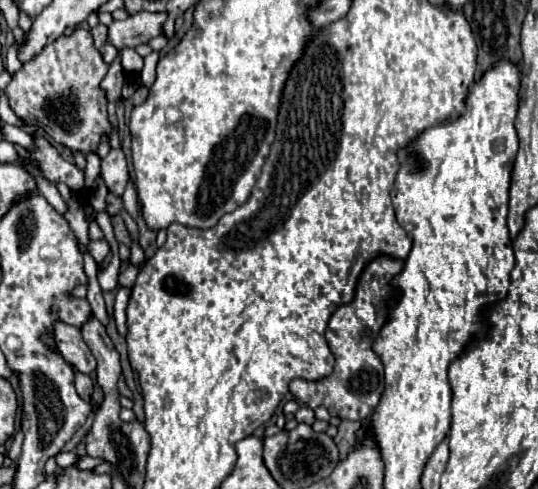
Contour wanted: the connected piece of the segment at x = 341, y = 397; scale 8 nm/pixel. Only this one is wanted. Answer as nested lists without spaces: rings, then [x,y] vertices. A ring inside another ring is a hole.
[[[385,254],[373,258],[365,266],[365,270],[357,280],[353,300],[349,304],[337,306],[325,332],[329,348],[335,354],[335,368],[331,376],[321,380],[295,378],[289,384],[289,390],[299,404],[305,404],[309,408],[325,406],[331,416],[359,420],[359,422],[363,422],[371,414],[371,410],[379,404],[379,398],[383,396],[383,362],[373,352],[373,342],[383,322],[387,320],[387,300],[391,298],[391,290],[387,290],[387,282],[395,274],[399,274],[401,268],[403,268],[403,260]]]

